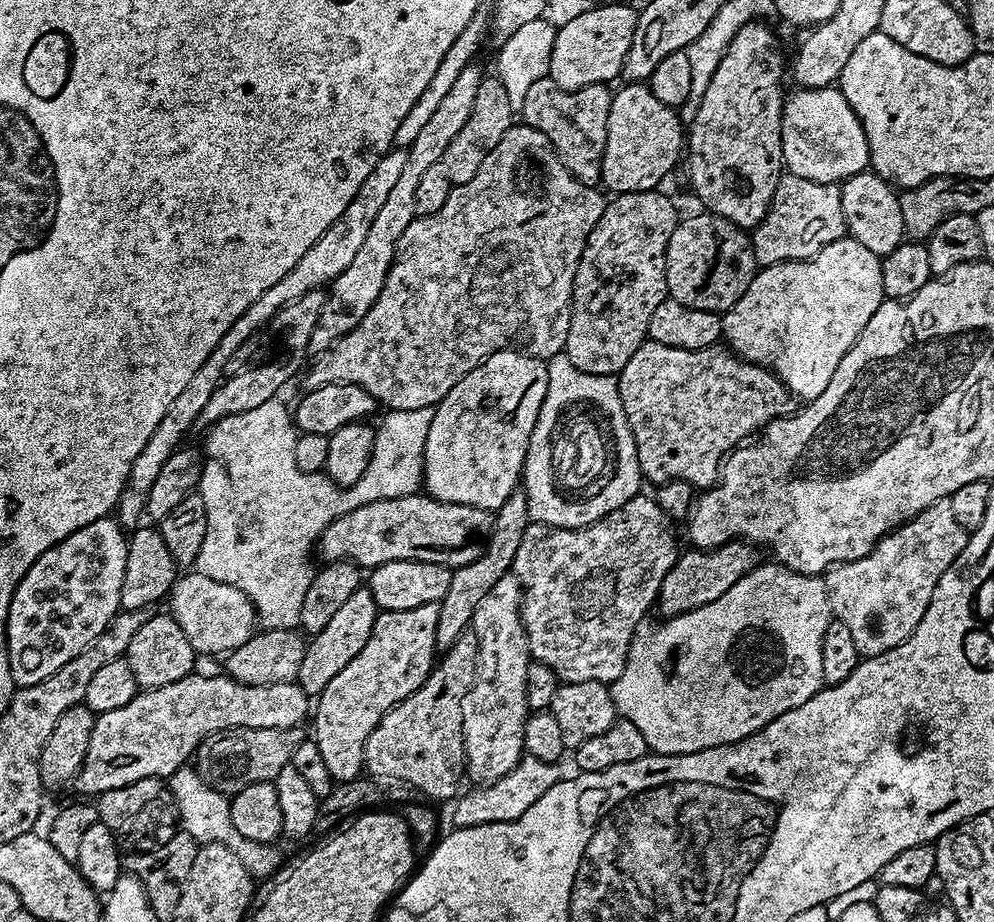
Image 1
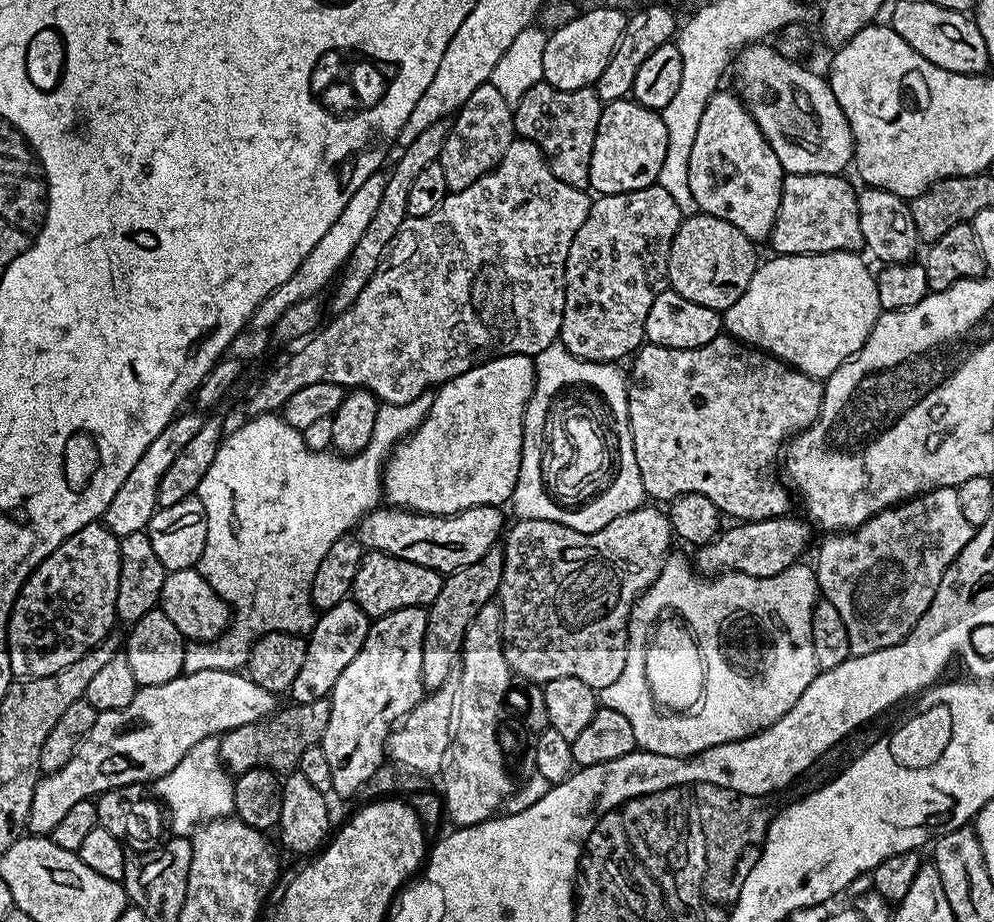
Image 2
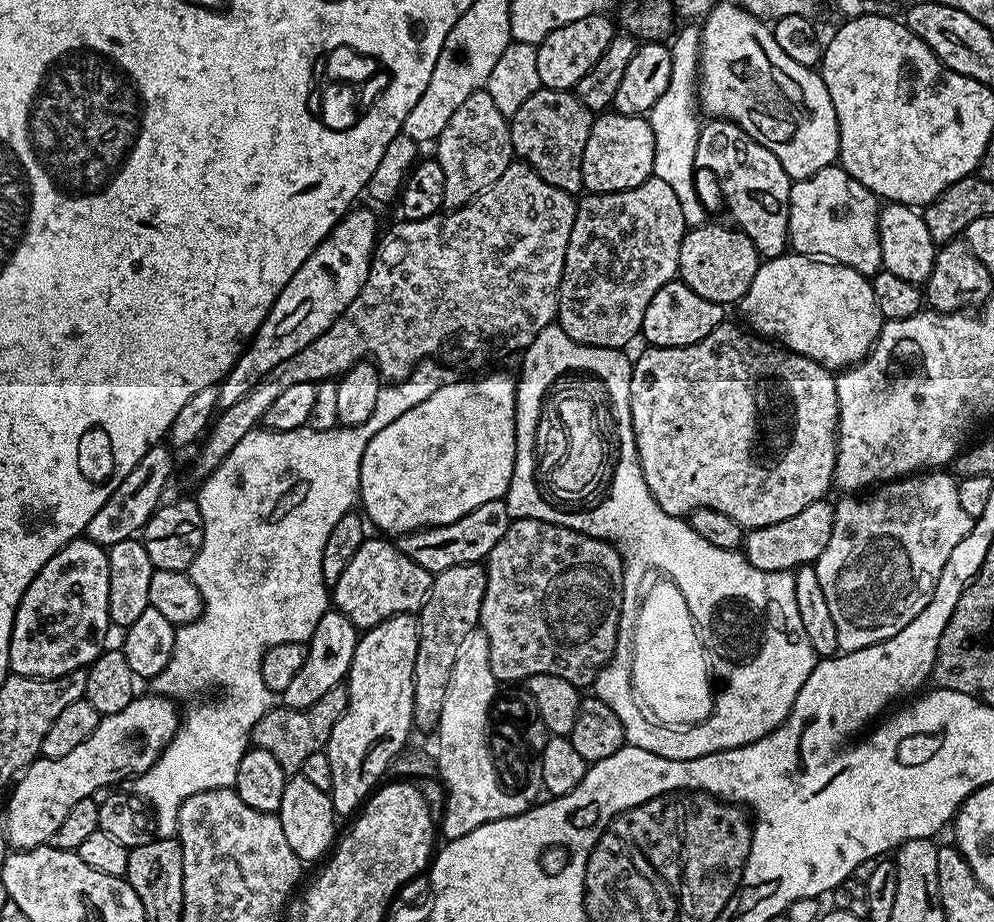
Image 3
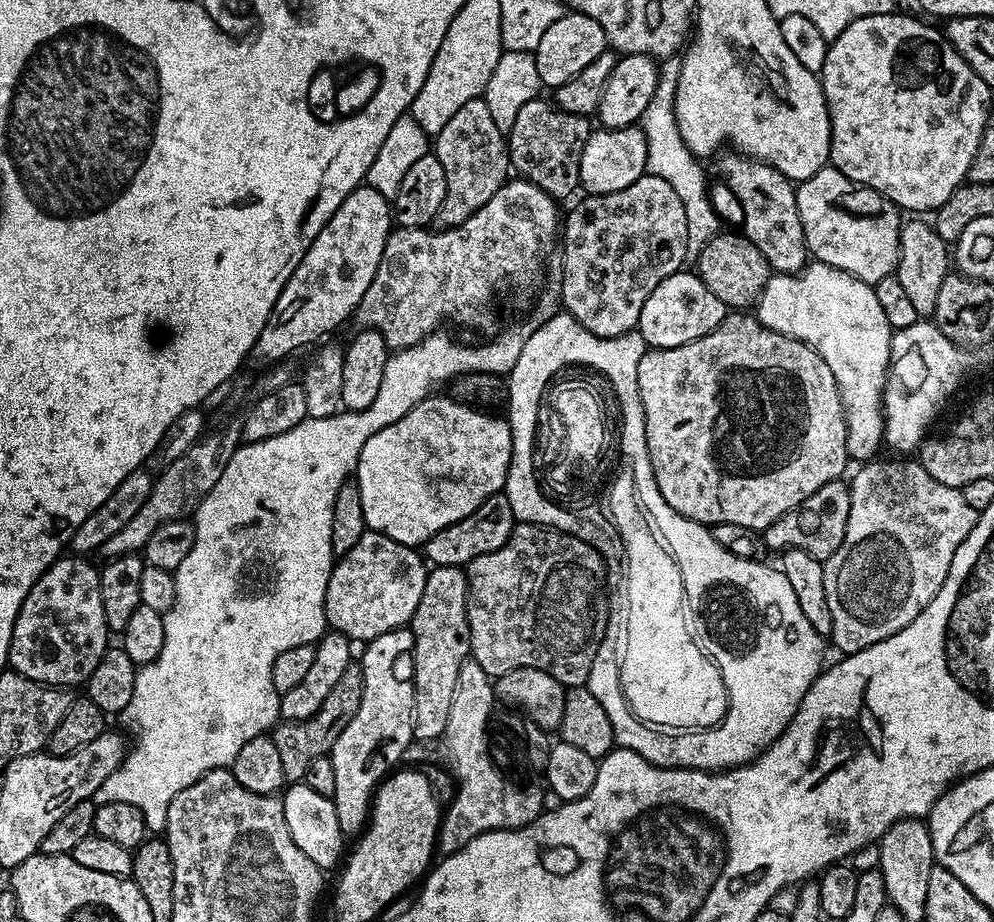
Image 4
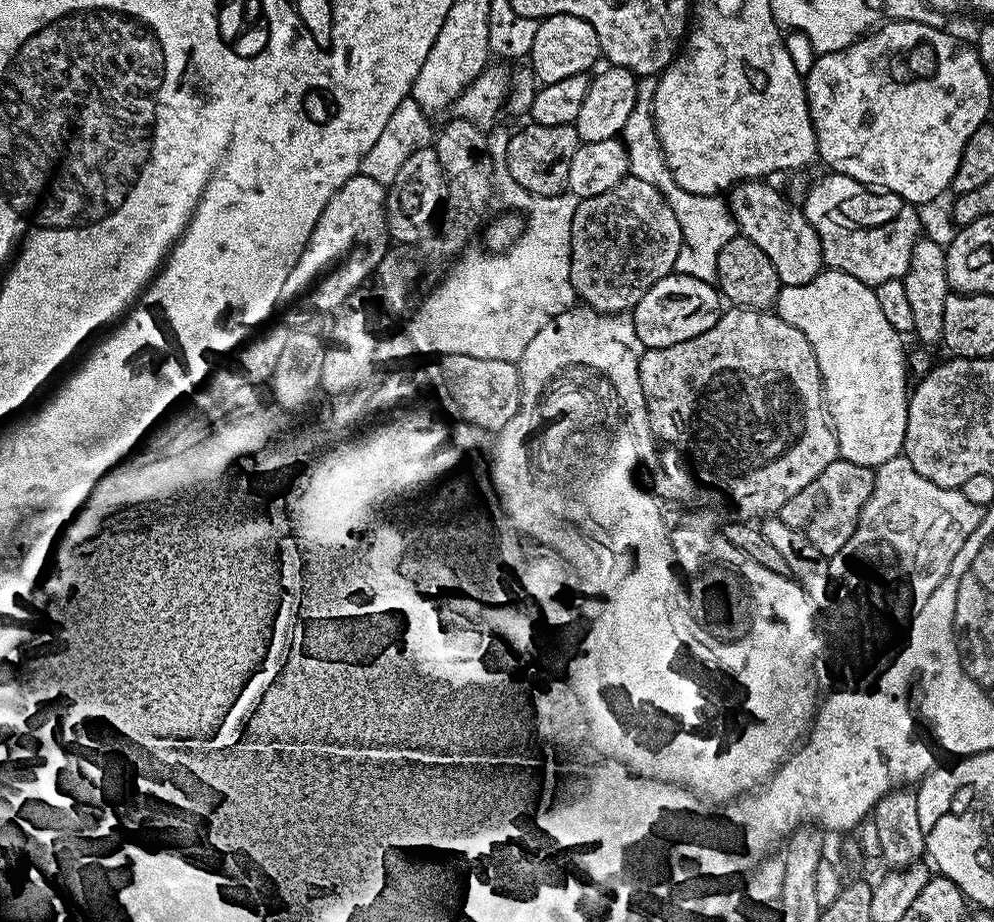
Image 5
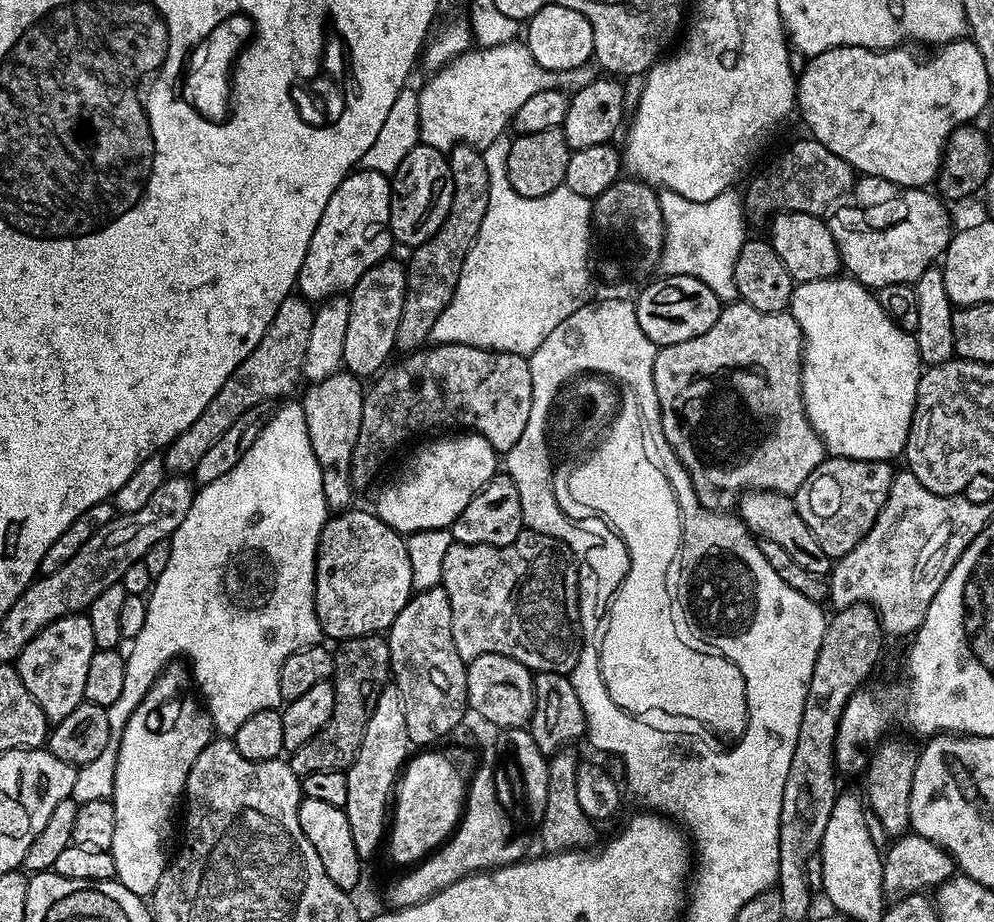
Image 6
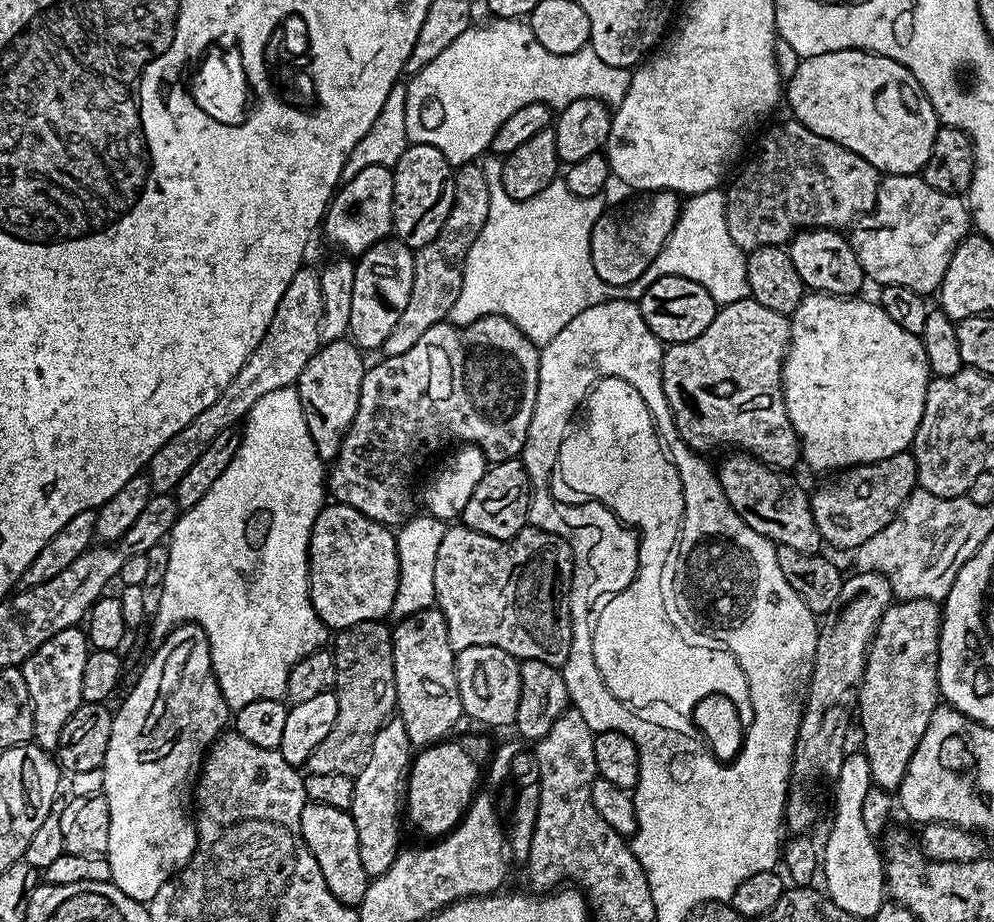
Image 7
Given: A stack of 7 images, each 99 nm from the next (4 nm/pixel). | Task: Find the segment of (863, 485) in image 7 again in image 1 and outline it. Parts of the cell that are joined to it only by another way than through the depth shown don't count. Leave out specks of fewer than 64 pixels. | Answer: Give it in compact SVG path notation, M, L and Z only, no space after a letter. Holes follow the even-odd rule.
M741 539L731 540L729 544L717 548L692 548L687 551L681 551L677 555L674 566L666 574L660 587L658 612L660 608L661 617L681 616L683 612L693 612L695 608L722 598L722 594L726 594L726 590L730 590L734 582L746 578L746 574L750 574L762 560L757 545Z

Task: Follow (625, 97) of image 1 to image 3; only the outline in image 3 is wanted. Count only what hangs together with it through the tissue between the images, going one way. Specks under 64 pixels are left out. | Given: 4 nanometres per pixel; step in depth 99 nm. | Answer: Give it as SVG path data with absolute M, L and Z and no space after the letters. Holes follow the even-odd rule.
M615 110L597 115L592 121L590 138L586 138L586 150L582 153L582 182L589 193L621 192L630 190L652 175L654 166L654 130L650 130L644 116L627 116Z

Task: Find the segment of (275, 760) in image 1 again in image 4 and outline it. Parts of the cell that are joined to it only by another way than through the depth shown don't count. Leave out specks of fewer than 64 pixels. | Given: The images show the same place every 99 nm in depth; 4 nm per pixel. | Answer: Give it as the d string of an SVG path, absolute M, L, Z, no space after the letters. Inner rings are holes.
M353 662L342 670L342 678L334 685L334 690L326 694L326 702L318 706L318 710L305 720L285 720L271 729L270 735L274 746L278 746L278 755L282 762L282 774L285 781L303 781L306 766L314 762L314 758L331 753L334 742L338 742L338 734L350 726L350 718L358 714L358 705L362 702L362 670L359 663Z

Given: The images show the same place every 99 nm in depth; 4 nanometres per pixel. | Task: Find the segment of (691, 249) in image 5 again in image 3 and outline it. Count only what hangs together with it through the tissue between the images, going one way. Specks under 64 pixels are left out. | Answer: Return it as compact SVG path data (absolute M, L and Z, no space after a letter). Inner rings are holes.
M694 26L694 28L684 28L679 32L680 29L675 33L670 44L672 50L670 86L666 86L662 98L658 98L658 102L654 102L654 106L646 114L646 119L650 130L654 130L654 166L652 167L652 175L662 178L662 182L666 182L670 186L670 190L674 190L674 194L678 198L678 206L682 206L682 218L685 225L688 228L697 228L706 220L704 204L700 201L699 194L696 193L696 180L692 177L692 172L694 173L696 168L696 151L698 150L698 138L702 127L702 120L696 117L696 112L698 113L698 81L700 78L700 28Z

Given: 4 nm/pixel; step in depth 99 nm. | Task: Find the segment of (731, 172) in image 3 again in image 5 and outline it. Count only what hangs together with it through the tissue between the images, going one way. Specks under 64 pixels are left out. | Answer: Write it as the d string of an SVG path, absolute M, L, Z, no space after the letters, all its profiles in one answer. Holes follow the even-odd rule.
M763 179L746 180L731 189L730 207L736 218L739 231L770 262L774 262L774 270L778 270L778 278L783 286L802 286L810 282L820 272L825 271L822 242L804 217L804 209L799 203L791 204L776 188L771 188Z

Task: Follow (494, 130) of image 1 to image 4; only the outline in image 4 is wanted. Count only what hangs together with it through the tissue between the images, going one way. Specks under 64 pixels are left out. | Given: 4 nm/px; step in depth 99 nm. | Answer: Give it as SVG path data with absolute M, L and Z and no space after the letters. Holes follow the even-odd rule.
M482 98L466 102L434 136L434 154L438 162L442 162L442 170L446 170L446 198L442 198L442 206L438 206L434 221L437 229L457 228L466 222L470 214L482 210L482 206L498 194L510 176L505 133L500 132L494 118L490 118L490 110L486 110Z

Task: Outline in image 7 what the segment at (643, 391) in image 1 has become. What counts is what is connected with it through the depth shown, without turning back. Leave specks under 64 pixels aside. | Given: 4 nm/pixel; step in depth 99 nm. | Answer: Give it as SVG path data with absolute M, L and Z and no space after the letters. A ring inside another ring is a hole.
M745 298L723 305L714 322L698 338L665 347L662 390L666 390L666 402L670 402L678 434L695 452L709 454L719 444L729 444L729 449L743 450L777 470L792 470L796 463L801 463L800 439L786 414L784 401L784 355L791 338L789 317L769 310L762 302Z

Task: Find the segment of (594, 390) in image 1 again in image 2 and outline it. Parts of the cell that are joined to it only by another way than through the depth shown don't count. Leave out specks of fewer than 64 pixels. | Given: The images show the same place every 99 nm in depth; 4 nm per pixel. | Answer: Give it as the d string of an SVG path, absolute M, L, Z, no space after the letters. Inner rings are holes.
M557 342L546 346L534 358L536 361L536 389L530 398L530 402L524 405L524 417L522 418L522 462L518 466L518 482L512 491L510 508L513 508L519 519L546 519L549 522L558 522L570 530L579 532L597 532L614 518L622 514L630 514L635 508L641 507L645 503L646 493L642 486L642 474L638 474L638 462L634 458L634 442L630 438L625 438L622 442L624 447L624 468L620 472L619 479L610 494L611 498L606 498L602 502L597 502L591 507L584 508L583 512L573 514L561 512L556 503L549 502L545 496L542 486L542 418L545 417L545 405L548 404L553 391L561 386L563 381L587 380L589 383L596 384L597 388L603 388L607 396L610 397L612 404L622 414L628 411L628 381L629 377L619 372L615 363L593 364L591 360L578 360L570 350L566 350L564 345Z

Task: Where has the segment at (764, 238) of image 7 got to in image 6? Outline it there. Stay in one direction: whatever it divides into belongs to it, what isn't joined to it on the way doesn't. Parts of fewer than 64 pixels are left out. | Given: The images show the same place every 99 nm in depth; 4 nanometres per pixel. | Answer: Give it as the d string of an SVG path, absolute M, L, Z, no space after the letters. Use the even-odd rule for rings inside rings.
M811 138L796 140L777 160L768 164L765 172L760 172L748 184L748 193L743 193L742 203L744 211L749 217L756 220L771 218L777 212L805 212L811 216L820 216L831 206L835 200L840 200L844 195L851 193L854 188L854 169L848 165L838 154L830 154L822 142Z

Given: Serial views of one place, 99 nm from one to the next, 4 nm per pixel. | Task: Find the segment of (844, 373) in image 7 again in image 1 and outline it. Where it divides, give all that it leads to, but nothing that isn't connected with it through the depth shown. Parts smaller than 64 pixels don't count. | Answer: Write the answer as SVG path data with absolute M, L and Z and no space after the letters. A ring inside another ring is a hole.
M845 238L830 242L830 246L818 250L818 254L814 254L808 260L786 260L783 264L770 264L761 267L757 271L756 277L750 282L746 294L742 294L742 298L738 298L738 302L734 302L734 306L723 313L722 336L725 341L728 339L726 341L727 347L735 352L740 359L748 360L751 364L760 364L763 368L767 368L769 372L774 373L788 387L793 397L800 399L801 396L801 401L804 402L818 398L818 394L822 394L822 390L826 390L830 378L834 378L834 370L838 370L838 362L842 362L846 350L850 350L850 346L854 346L858 334L862 334L862 330L866 330L866 322L870 322L874 310L878 310L878 306L884 303L886 299L882 290L882 266L880 261L881 257L875 256L870 250L866 250L866 246L862 246L862 242Z

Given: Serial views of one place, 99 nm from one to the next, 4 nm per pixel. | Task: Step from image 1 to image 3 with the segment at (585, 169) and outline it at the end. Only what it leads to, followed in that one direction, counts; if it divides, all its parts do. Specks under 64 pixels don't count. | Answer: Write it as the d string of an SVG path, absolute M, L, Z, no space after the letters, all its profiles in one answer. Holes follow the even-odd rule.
M542 86L522 102L518 114L510 117L512 151L550 182L550 186L563 192L583 193L582 153L586 150L586 138L590 138L593 119L594 113L580 101L575 91Z

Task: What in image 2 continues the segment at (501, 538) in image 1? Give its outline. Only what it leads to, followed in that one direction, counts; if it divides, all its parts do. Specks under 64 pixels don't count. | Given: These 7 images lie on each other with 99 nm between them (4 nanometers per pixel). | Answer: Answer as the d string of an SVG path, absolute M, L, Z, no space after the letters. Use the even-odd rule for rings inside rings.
M497 546L482 554L478 562L470 562L470 566L444 576L438 598L427 605L426 638L422 642L422 682L425 689L441 688L447 680L453 679L466 638L466 626L470 626L470 622L474 622L474 614L478 614L478 610L499 593L503 565L504 550Z

